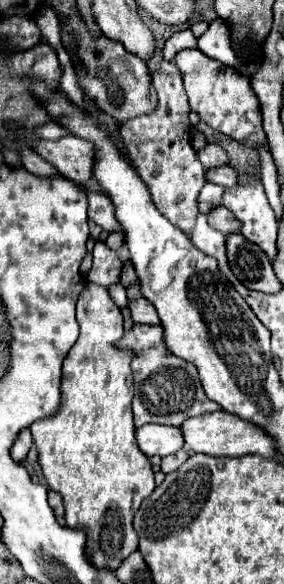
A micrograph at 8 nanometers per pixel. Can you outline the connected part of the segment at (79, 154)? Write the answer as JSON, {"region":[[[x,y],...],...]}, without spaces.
{"region":[[[63,136],[55,142],[39,140],[35,144],[35,152],[61,172],[61,176],[77,184],[85,184],[93,178],[89,172],[89,168],[93,168],[93,152],[89,152],[89,144],[85,144],[85,140],[77,140],[75,136]]]}

